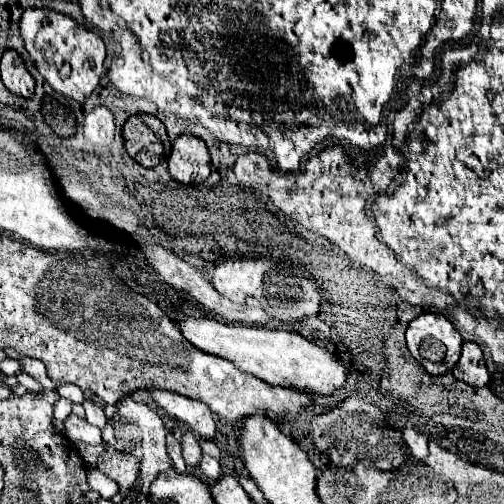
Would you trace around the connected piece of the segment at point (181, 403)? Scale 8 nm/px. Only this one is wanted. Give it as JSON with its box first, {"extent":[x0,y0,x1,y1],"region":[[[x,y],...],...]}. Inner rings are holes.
{"extent":[151,389,215,439],"region":[[[153,389],[151,397],[159,403],[159,407],[163,407],[169,415],[185,421],[195,435],[203,437],[203,439],[213,439],[215,437],[215,421],[213,421],[213,413],[211,409],[201,403],[201,401],[193,401],[189,397],[183,397],[175,391],[167,391],[167,389]]]}

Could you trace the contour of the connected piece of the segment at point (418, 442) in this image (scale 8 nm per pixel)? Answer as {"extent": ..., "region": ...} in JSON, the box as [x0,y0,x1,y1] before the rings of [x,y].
{"extent":[401,427,429,457],"region":[[[403,427],[401,429],[401,441],[405,441],[407,449],[411,449],[411,455],[413,457],[425,457],[429,451],[427,451],[427,439],[417,433],[413,427]]]}

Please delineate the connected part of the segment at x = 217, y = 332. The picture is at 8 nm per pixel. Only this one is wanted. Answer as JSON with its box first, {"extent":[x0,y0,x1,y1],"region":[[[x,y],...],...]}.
{"extent":[177,318,349,395],"region":[[[187,318],[177,320],[182,335],[205,353],[223,357],[231,361],[237,369],[261,377],[269,385],[293,387],[297,391],[315,391],[321,395],[331,395],[341,389],[347,381],[349,369],[341,361],[341,357],[321,349],[317,343],[305,339],[295,331],[281,329],[265,329],[265,327],[243,327],[243,325],[227,325],[219,321],[205,318]]]}

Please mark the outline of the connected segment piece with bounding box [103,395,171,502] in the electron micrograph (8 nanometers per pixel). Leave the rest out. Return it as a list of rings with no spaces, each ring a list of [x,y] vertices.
[[[131,395],[125,397],[125,399],[121,399],[117,403],[117,413],[107,421],[107,425],[103,429],[103,441],[109,447],[113,447],[113,449],[117,449],[121,453],[133,455],[133,457],[137,457],[141,461],[141,465],[139,465],[139,477],[141,477],[143,485],[141,485],[140,491],[138,492],[136,502],[147,498],[149,485],[153,483],[153,479],[161,471],[171,469],[167,451],[165,451],[165,435],[167,435],[167,431],[163,427],[161,417],[155,411],[151,411],[145,403],[135,401]]]

